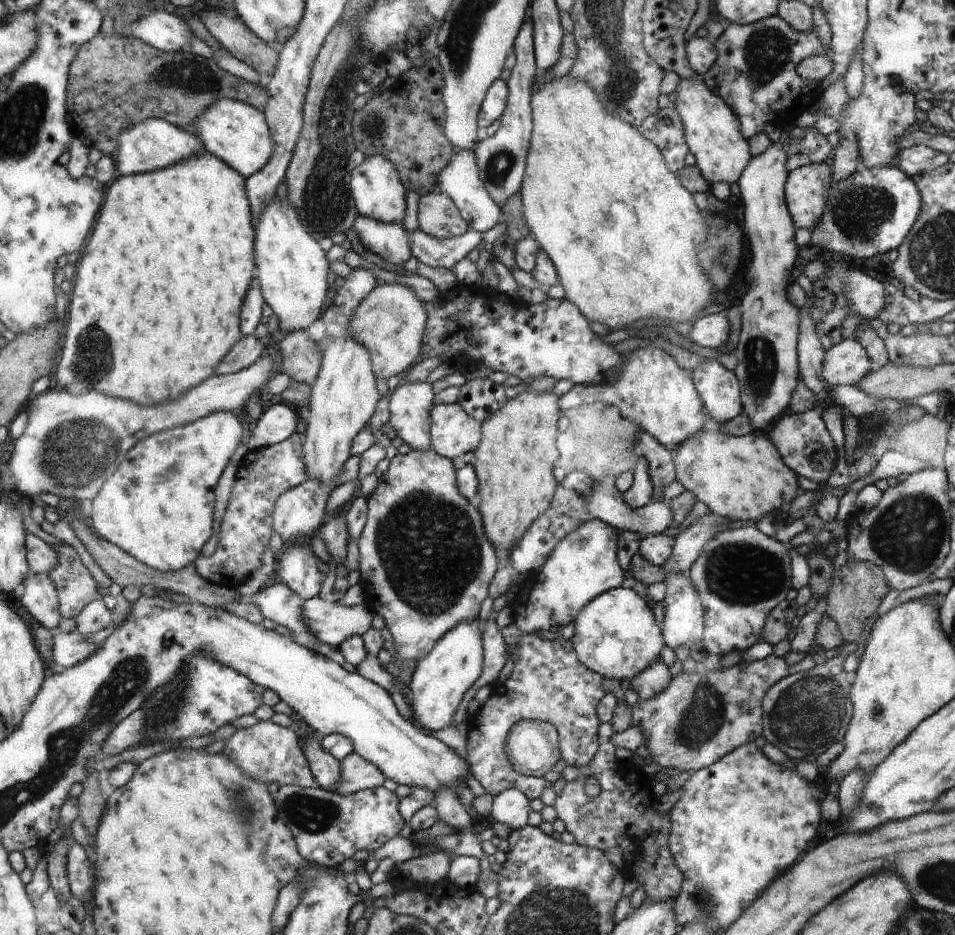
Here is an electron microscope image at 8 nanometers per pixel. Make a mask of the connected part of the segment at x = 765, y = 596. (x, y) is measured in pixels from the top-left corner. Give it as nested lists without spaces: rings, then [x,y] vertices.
[[[756,527],[715,532],[699,560],[689,570],[706,609],[703,647],[707,654],[725,656],[733,650],[744,653],[762,641],[766,617],[790,590],[790,558],[785,544],[764,536]]]

